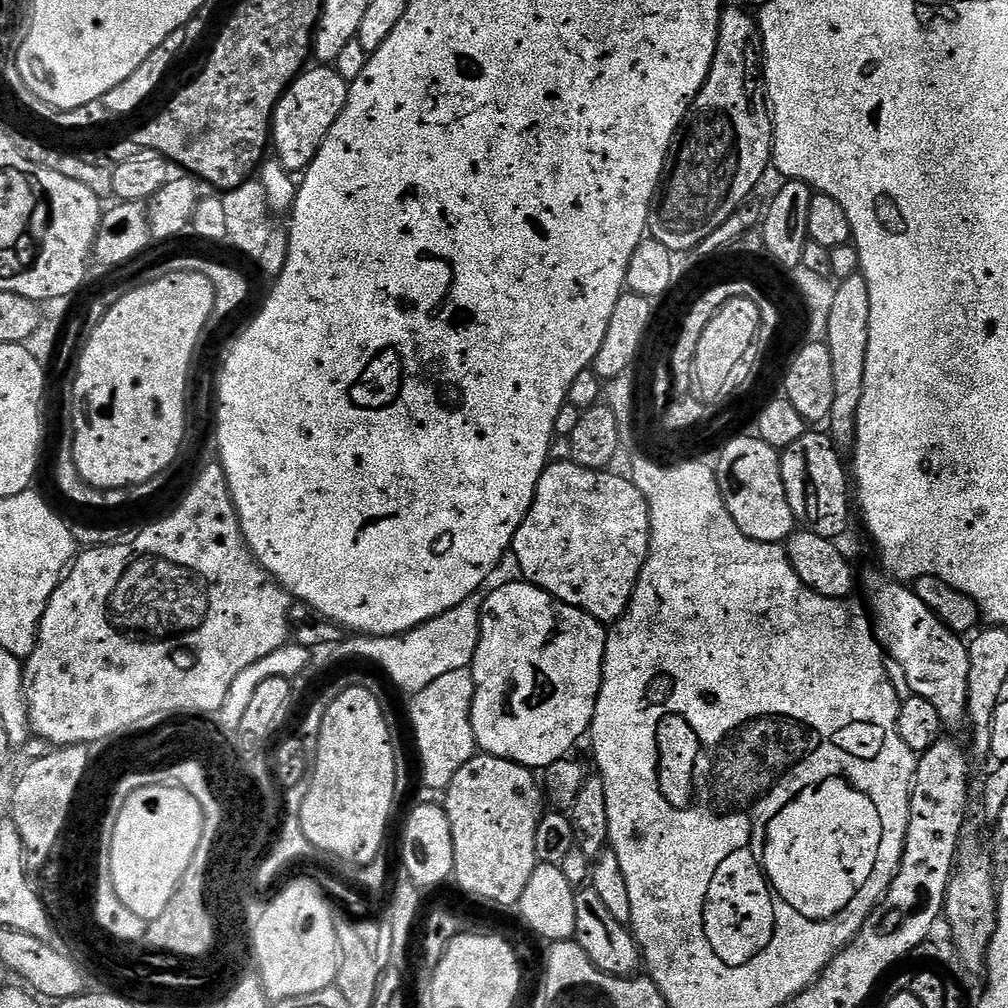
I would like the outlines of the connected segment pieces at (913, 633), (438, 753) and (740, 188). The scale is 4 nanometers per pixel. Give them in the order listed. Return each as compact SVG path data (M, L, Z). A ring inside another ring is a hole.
M877 570L865 574L864 592L868 595L866 604L874 621L876 639L891 663L904 671L907 691L918 698L926 698L926 702L938 710L938 718L945 729L963 725L968 710L970 678L968 644L960 641L963 639L949 629L907 583Z
M468 668L453 670L438 677L430 686L413 695L408 708L416 748L420 751L420 776L428 788L437 794L450 786L454 774L477 755L476 739L472 729L472 699L476 693L474 678Z
M725 7L720 13L720 29L714 62L710 74L688 109L687 119L672 139L668 163L664 165L664 178L660 181L658 195L648 214L648 232L651 239L662 242L673 254L691 253L730 214L745 207L748 195L760 184L764 171L770 168L772 158L772 118L770 105L762 87L762 37L757 17L740 8Z

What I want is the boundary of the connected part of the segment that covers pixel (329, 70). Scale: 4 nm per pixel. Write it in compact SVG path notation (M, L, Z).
M309 67L292 81L291 86L284 91L283 98L277 102L276 112L272 116L270 140L274 145L275 159L293 174L303 173L310 166L326 134L330 134L330 126L338 122L348 97L349 81L343 80L335 67L316 67L320 68Z

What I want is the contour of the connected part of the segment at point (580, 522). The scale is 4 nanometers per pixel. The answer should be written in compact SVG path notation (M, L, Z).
M549 463L536 487L536 497L512 539L511 555L527 583L549 592L562 604L588 612L605 626L624 616L634 594L636 580L648 560L650 514L648 503L638 486L627 475L615 476L612 470L583 468L581 464Z

